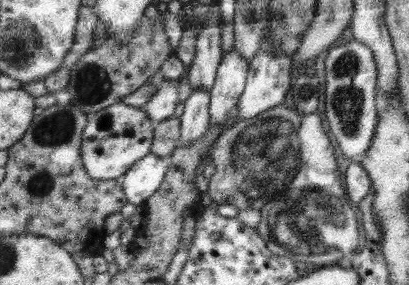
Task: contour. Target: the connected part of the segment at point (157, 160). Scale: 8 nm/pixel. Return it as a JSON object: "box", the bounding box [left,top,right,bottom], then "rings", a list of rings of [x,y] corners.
{"box":[121,152,170,206],"rings":[[[153,152],[135,163],[130,171],[122,176],[121,186],[127,201],[138,206],[158,192],[169,167],[170,162],[167,158]]]}

